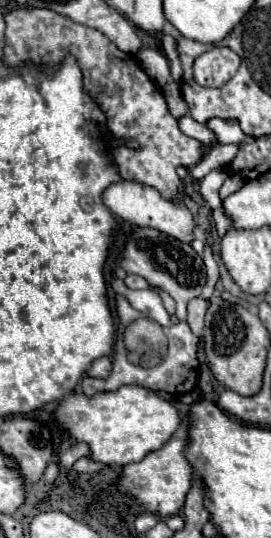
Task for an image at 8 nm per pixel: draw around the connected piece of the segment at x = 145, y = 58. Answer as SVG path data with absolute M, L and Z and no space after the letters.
M143 47L143 49L137 53L137 59L139 59L141 67L145 69L145 73L147 73L159 87L163 87L163 85L169 81L169 77L171 77L171 75L169 75L169 61L167 61L167 57L165 57L163 53Z

